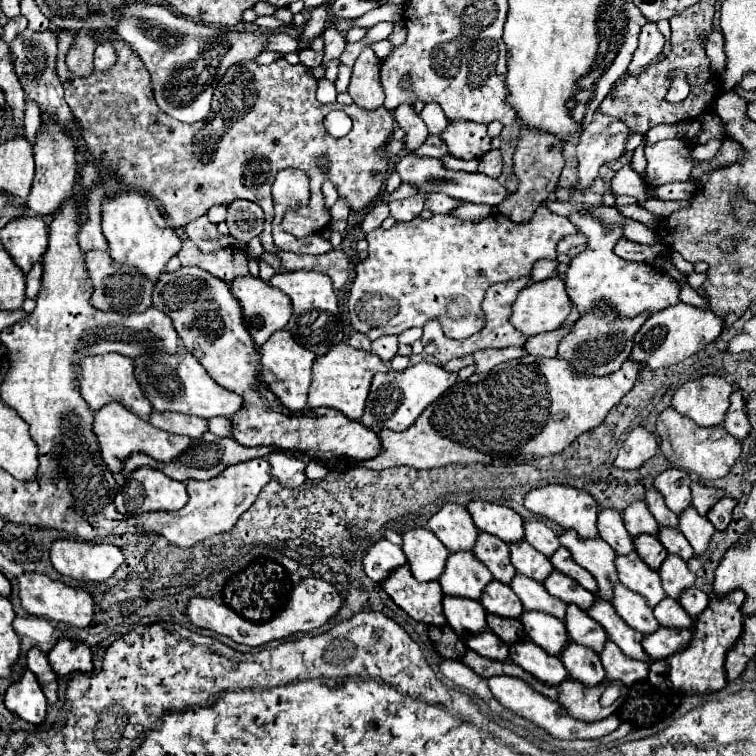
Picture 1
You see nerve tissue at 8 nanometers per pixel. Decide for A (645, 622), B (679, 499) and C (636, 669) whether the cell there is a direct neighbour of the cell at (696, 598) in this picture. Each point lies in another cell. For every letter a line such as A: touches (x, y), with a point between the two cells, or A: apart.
A: apart
B: apart
C: apart

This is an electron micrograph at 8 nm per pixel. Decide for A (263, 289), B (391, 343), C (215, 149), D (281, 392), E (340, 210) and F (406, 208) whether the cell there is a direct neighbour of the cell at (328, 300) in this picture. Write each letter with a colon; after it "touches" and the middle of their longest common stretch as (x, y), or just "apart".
A: touches (288, 299)
B: apart
C: touches (316, 272)
D: touches (300, 344)
E: apart
F: apart

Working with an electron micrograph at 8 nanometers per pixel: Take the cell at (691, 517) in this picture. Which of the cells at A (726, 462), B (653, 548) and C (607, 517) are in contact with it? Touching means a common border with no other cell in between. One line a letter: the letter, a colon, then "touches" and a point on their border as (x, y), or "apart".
A: apart
B: apart
C: apart

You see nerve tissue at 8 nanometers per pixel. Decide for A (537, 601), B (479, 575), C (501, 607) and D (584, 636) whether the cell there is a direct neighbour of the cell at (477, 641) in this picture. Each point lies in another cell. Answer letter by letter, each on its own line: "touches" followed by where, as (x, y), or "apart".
A: apart
B: apart
C: apart
D: apart

